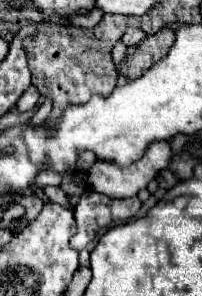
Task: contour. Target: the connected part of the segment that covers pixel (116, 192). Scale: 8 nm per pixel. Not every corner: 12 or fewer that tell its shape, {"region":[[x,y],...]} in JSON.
{"region":[[168,141],[128,169],[96,161],[80,177],[114,199],[138,195],[172,163]]}

